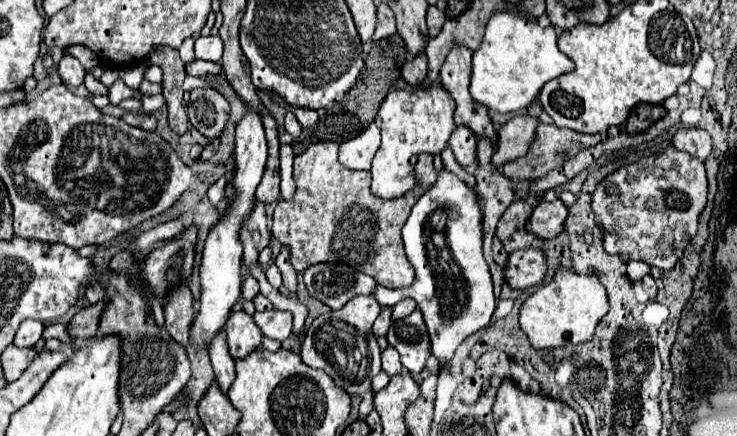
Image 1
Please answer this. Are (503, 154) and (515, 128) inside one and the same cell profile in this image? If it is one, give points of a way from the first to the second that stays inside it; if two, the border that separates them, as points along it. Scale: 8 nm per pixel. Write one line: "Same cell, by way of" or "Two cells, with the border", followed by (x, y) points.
Same cell, by way of (503, 140)

